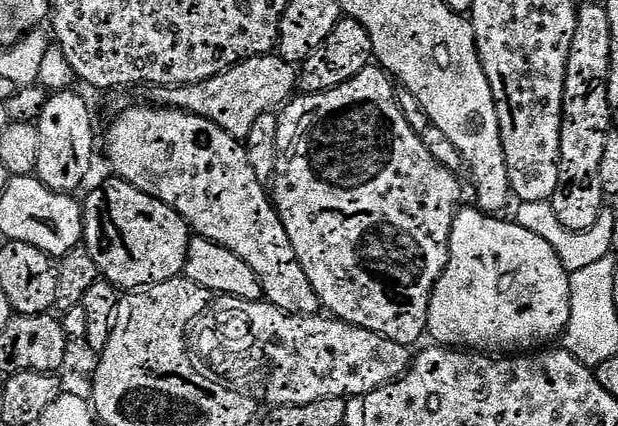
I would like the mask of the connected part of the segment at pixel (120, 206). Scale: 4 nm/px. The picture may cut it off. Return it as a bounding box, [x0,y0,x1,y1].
[82,176,190,292]

